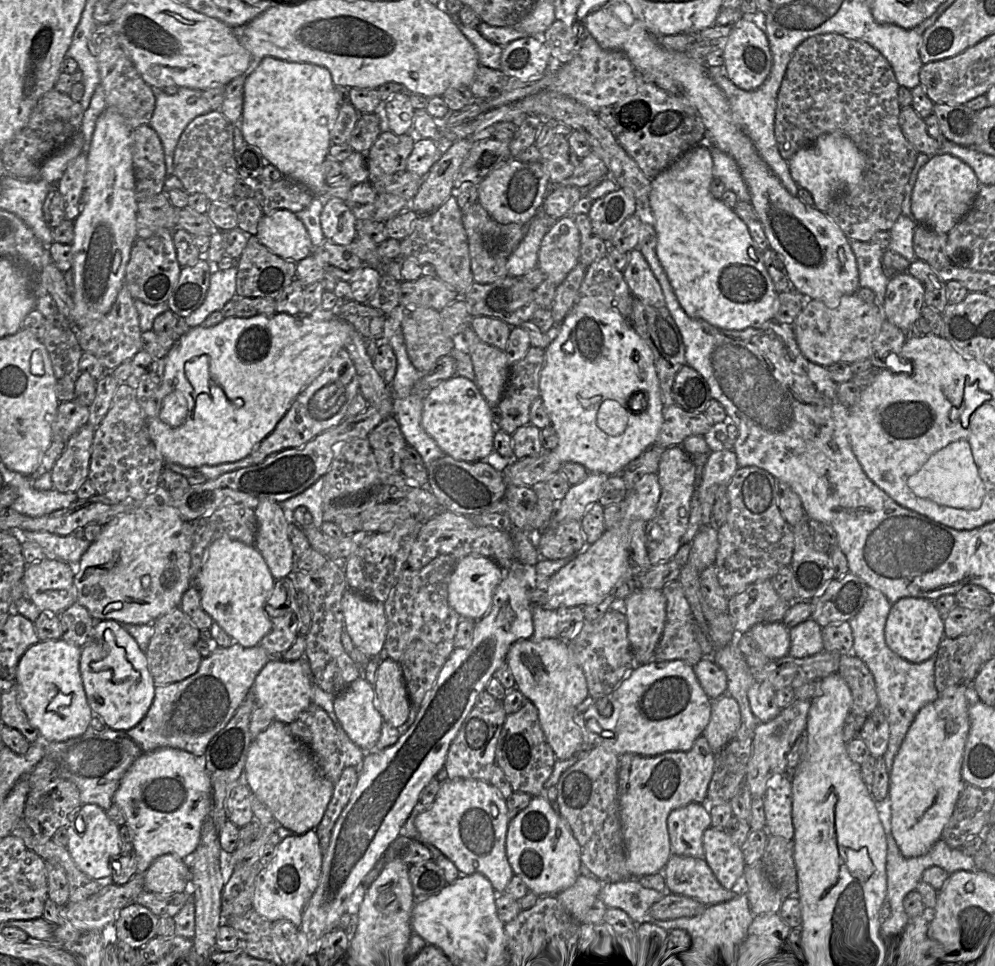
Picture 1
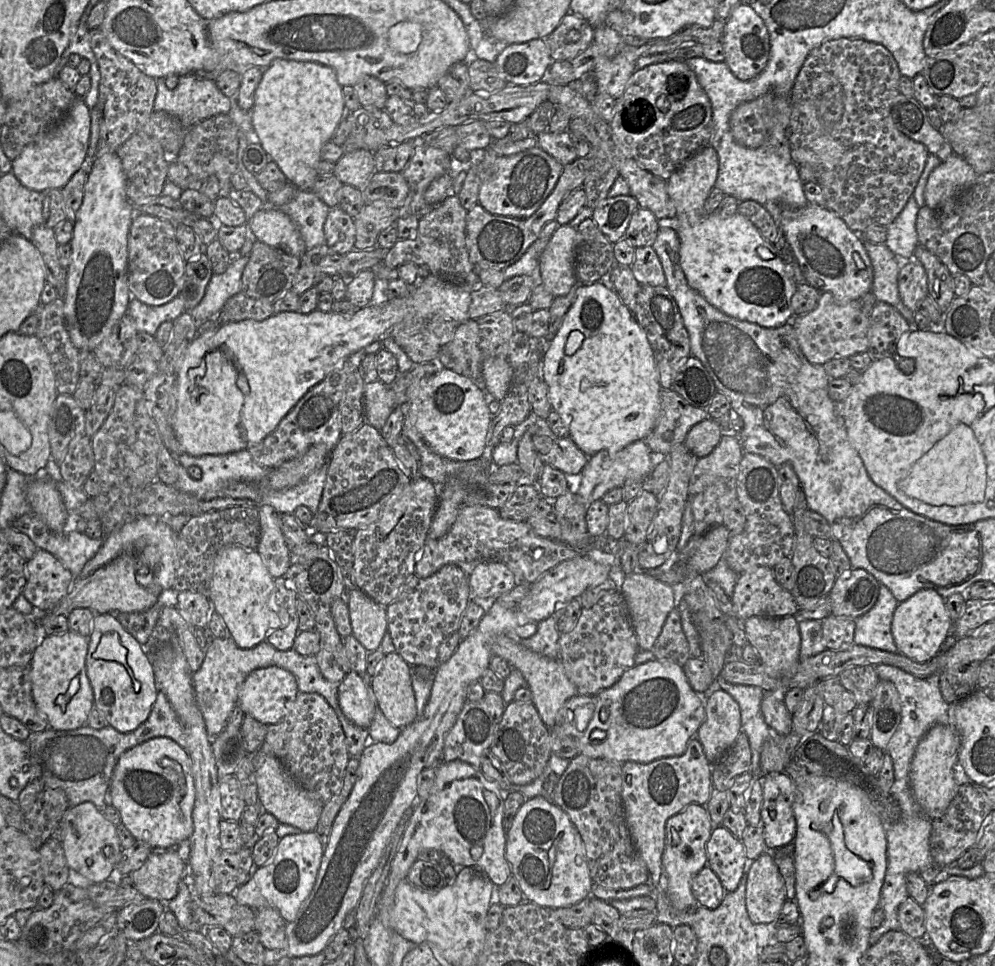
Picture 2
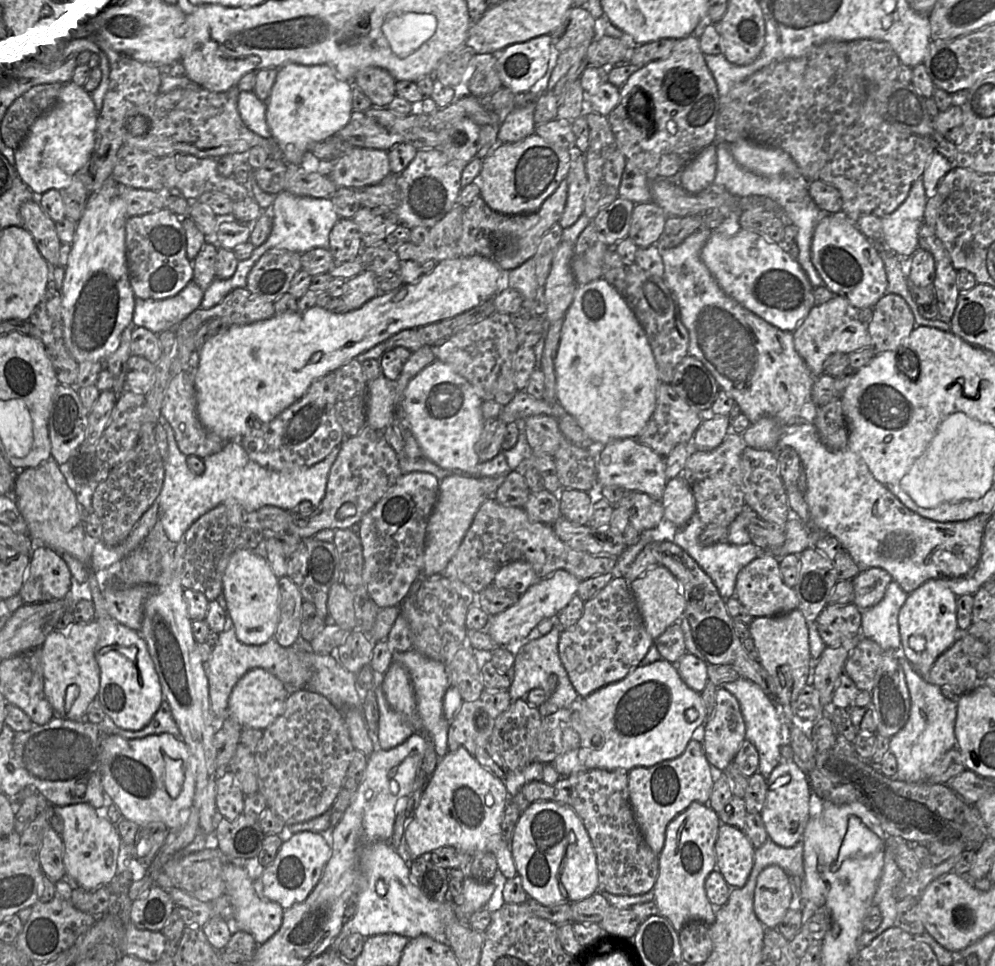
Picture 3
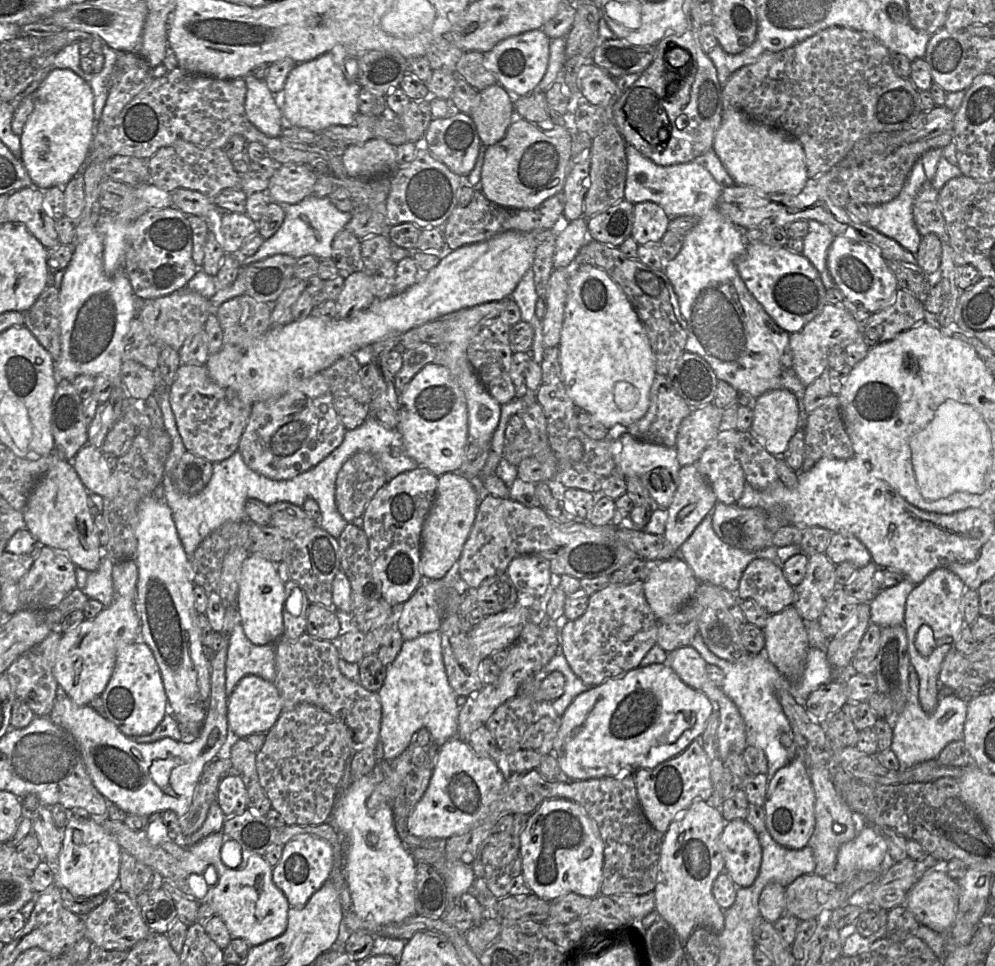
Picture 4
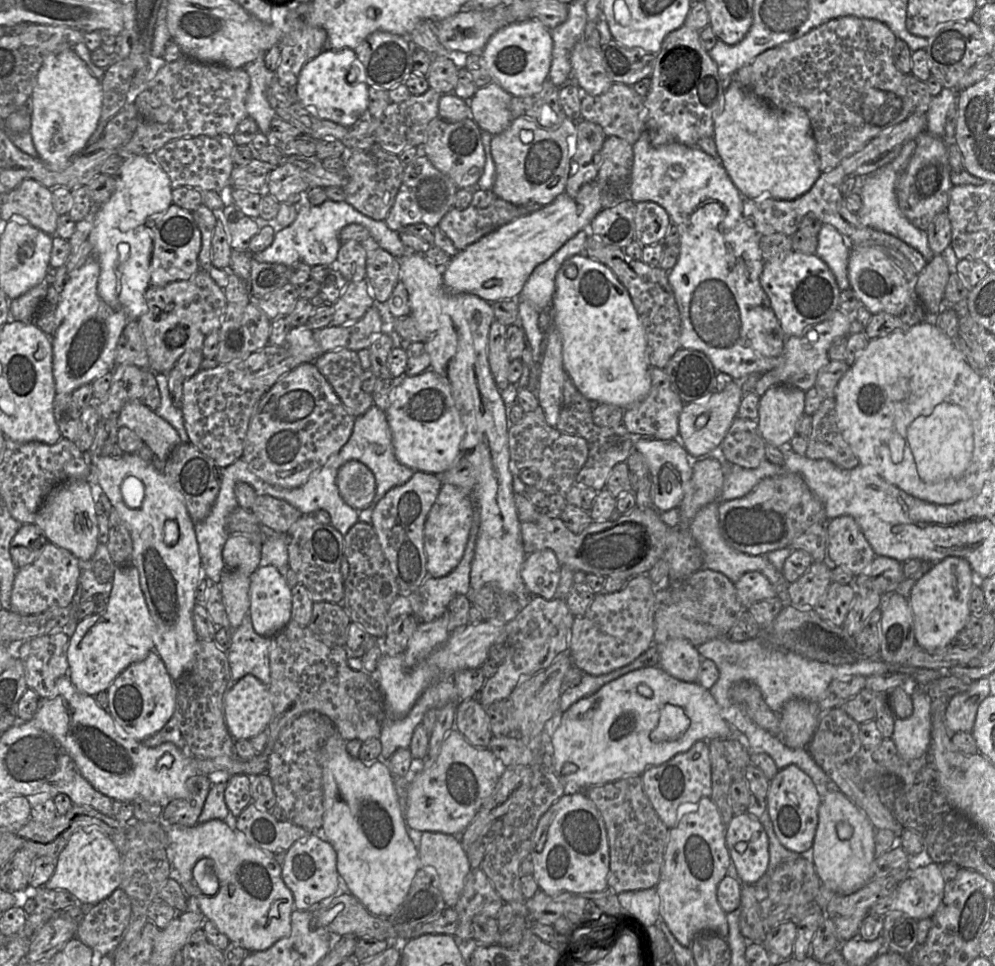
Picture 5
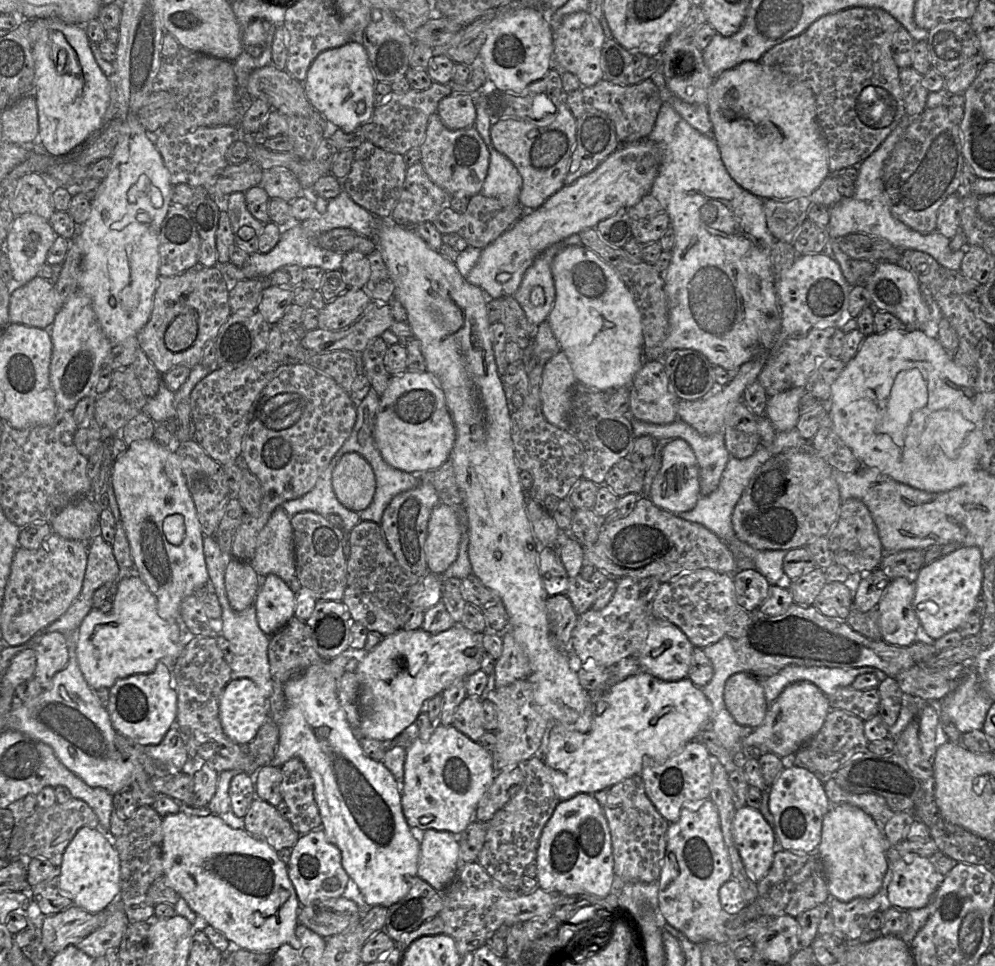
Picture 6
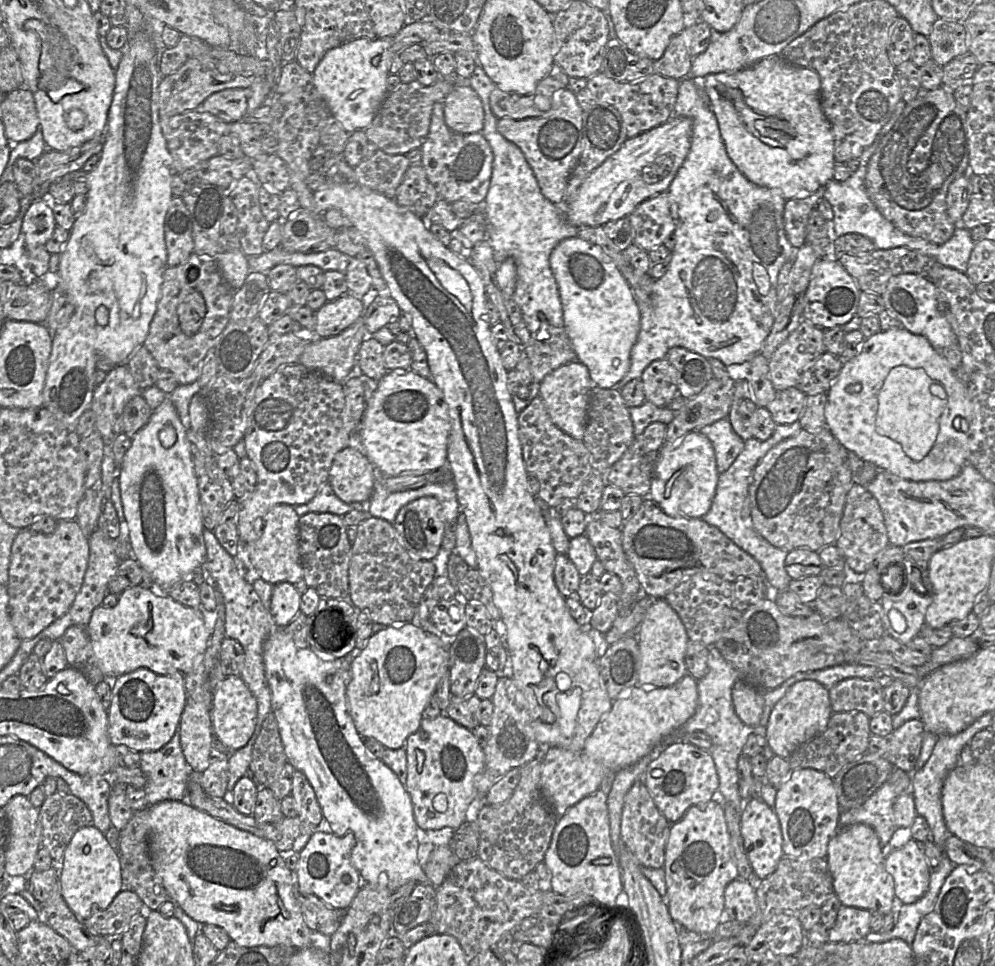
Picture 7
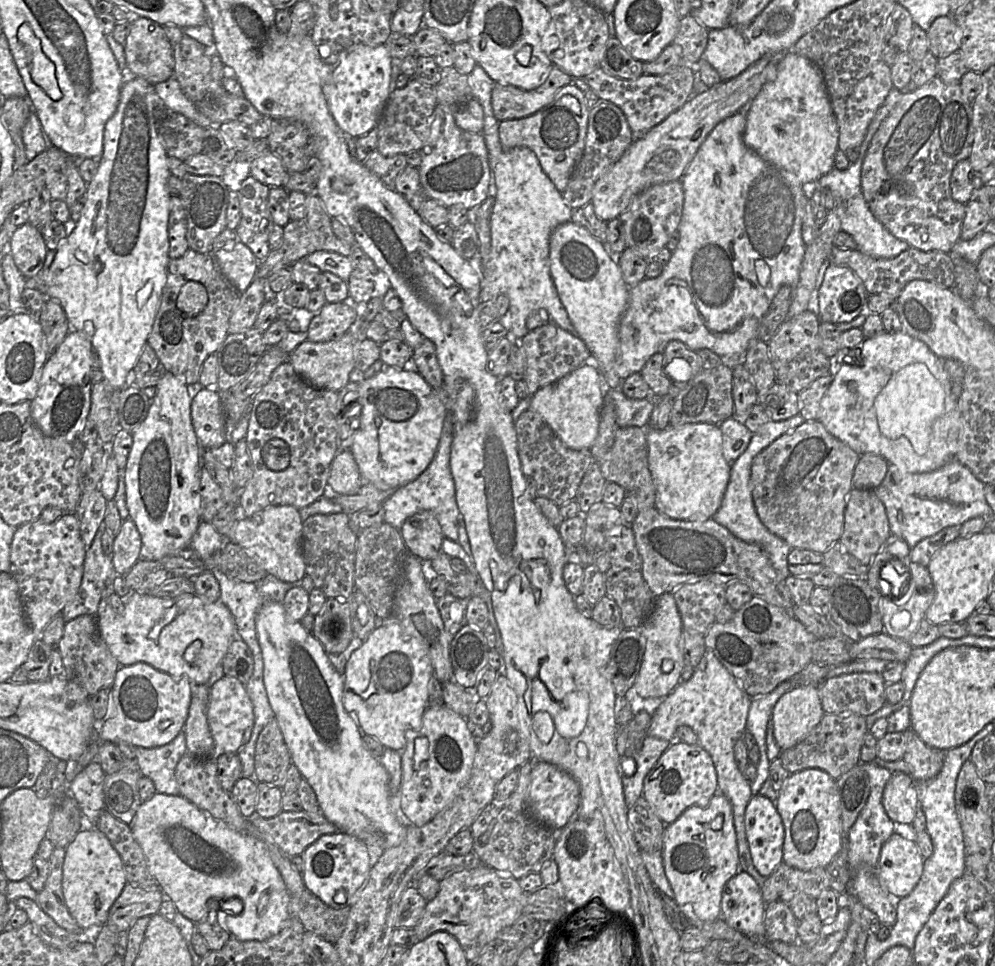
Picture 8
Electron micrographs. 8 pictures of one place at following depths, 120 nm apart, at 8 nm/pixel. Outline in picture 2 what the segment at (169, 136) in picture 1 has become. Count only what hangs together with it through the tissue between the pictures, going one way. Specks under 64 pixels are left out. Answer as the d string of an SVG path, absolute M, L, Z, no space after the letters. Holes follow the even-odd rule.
M186 74L179 78L179 84L175 89L169 89L165 84L165 78L156 78L157 93L154 101L155 111L166 111L179 118L181 123L191 128L198 122L218 114L228 114L241 131L245 133L249 143L259 143L255 132L251 111L239 107L237 96L228 98L216 86L212 78L205 75Z

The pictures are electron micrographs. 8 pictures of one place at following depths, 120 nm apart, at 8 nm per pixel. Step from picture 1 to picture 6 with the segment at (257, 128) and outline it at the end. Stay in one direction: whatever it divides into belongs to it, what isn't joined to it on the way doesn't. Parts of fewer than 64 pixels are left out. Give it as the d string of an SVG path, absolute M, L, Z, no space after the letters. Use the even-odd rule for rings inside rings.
M351 40L340 47L321 52L311 63L303 86L311 105L327 120L331 127L351 133L367 123L374 113L376 82L364 45ZM359 102L366 105L363 114L356 112Z

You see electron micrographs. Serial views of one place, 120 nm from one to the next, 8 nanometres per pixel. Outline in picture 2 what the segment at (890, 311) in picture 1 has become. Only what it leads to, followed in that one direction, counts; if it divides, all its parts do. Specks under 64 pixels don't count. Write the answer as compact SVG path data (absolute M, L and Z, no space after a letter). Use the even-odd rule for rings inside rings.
M917 260L901 262L898 290L903 304L910 310L919 310L921 301L928 294L928 278L923 265Z

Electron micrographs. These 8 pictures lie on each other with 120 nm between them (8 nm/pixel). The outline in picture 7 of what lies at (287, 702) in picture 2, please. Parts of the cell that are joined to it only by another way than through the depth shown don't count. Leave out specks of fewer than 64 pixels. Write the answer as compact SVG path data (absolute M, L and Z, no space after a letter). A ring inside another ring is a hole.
M239 675L227 676L213 695L211 721L216 740L227 750L237 751L252 737L258 716L257 701Z

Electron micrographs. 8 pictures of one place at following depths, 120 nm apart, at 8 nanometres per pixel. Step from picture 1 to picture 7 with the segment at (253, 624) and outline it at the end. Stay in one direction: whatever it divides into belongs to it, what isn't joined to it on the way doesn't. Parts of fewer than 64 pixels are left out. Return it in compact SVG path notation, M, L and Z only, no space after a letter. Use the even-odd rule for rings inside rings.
M289 582L275 584L269 611L278 628L286 627L300 612L301 594Z

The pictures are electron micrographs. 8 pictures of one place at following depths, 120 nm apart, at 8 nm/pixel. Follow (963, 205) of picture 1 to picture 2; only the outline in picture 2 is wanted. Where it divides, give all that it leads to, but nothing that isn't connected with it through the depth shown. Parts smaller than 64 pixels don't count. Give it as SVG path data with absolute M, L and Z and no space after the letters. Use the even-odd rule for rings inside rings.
M953 153L930 173L924 189L925 206L937 209L968 188L977 174L960 155Z

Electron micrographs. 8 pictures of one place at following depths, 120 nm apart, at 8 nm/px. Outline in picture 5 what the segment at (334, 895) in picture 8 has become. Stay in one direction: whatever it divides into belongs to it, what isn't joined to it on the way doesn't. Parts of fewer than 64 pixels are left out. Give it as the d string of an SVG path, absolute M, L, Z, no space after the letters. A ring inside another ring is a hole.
M319 832L310 833L293 843L281 866L282 879L293 894L294 908L299 911L311 909L313 905L333 897L340 890L337 853Z

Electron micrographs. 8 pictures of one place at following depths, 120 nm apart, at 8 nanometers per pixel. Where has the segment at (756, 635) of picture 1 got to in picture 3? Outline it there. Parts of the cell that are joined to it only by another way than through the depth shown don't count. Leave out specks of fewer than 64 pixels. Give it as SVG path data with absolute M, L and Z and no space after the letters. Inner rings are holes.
M794 609L788 613L754 617L748 625L750 637L759 653L759 662L770 675L775 685L774 702L784 716L784 725L790 729L790 723L803 723L796 715L796 700L807 683L813 660L810 654L808 624L803 614Z

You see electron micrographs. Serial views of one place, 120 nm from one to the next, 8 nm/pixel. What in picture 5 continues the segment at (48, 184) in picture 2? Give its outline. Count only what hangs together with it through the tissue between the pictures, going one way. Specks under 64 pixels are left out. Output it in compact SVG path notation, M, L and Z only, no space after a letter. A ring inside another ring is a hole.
M73 49L46 57L36 77L30 97L31 134L38 157L53 171L67 168L72 158L81 152L98 126L101 116L103 90L101 81L94 77L86 63Z

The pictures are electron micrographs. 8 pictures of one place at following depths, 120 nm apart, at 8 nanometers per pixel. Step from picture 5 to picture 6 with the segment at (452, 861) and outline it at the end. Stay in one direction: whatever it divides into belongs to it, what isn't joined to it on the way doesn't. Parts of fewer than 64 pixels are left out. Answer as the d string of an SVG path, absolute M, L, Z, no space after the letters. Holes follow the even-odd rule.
M424 830L420 844L418 876L441 893L454 880L461 866L457 834Z

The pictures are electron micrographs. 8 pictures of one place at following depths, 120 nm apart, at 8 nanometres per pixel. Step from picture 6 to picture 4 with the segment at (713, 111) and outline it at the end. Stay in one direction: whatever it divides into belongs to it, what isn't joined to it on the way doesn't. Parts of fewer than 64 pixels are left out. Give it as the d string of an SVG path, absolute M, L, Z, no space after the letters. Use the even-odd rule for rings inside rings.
M736 108L723 110L712 148L735 185L749 186L763 194L798 194L808 180L801 143L781 130L751 120Z

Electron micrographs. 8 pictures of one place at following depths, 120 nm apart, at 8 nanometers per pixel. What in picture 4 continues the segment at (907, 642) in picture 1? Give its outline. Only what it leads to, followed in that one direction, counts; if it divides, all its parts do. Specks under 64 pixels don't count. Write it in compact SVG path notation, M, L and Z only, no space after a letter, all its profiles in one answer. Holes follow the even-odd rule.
M937 568L916 584L908 595L905 606L904 627L908 639L911 665L920 678L920 702L927 713L933 713L938 705L939 673L948 652L965 626L962 598L967 590L963 581L946 568Z

